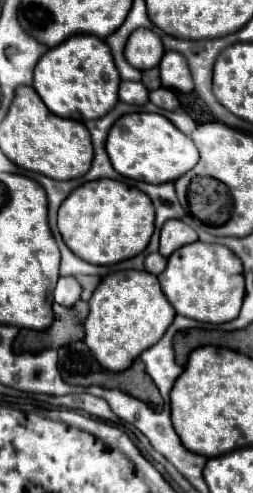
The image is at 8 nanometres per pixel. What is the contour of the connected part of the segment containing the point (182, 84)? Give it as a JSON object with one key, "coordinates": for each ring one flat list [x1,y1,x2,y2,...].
{"coordinates":[[165,52,161,62,159,62,159,76,161,76,161,86,177,90,177,92,191,92,193,90,193,78,189,74,189,66,185,58,177,52]]}

